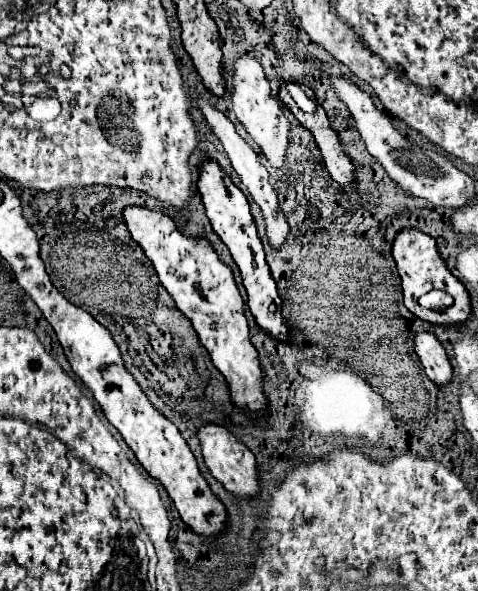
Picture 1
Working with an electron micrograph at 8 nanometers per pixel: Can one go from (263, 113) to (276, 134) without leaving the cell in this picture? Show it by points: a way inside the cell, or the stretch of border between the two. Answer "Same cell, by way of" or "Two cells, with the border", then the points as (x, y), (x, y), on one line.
Same cell, by way of (268, 125)

